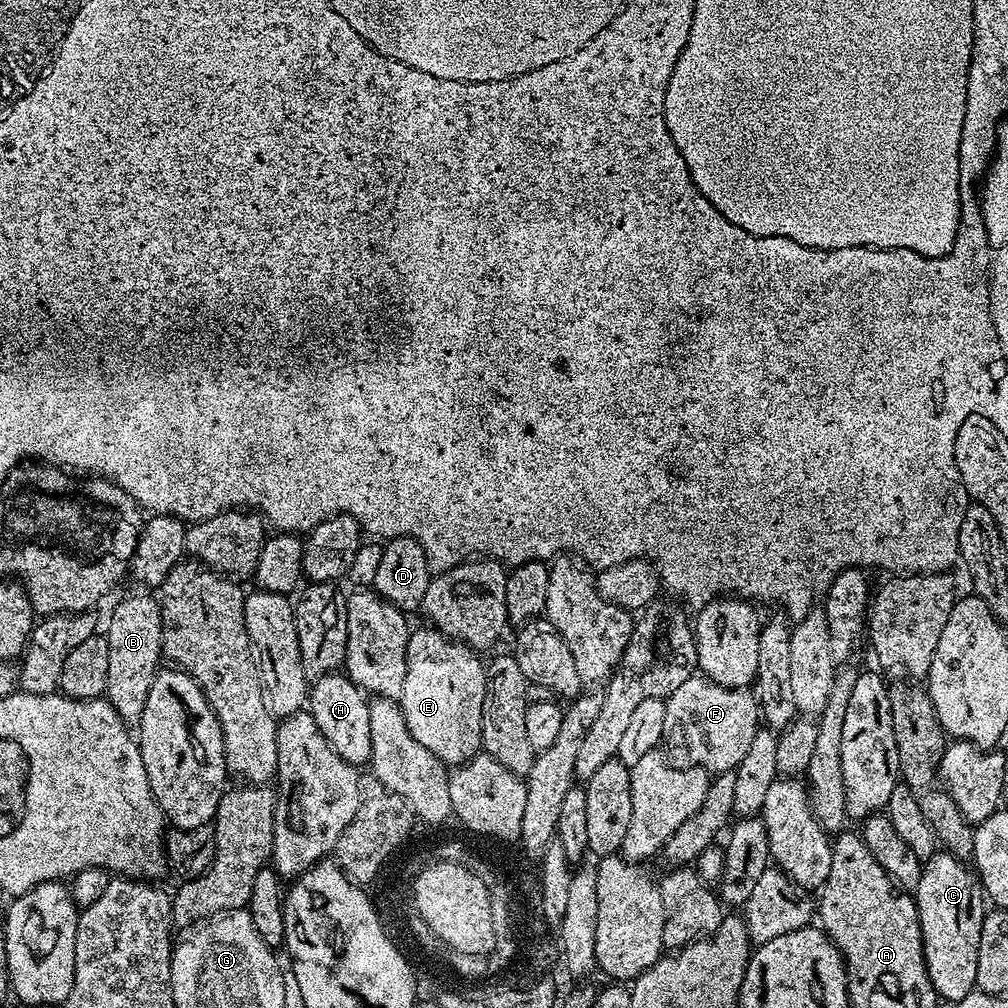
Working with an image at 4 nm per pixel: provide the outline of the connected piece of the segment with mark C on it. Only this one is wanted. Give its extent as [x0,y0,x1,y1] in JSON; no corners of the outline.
[914,850,986,1001]

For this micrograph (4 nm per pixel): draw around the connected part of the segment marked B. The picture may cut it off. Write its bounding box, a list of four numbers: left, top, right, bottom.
[104,595,162,726]

